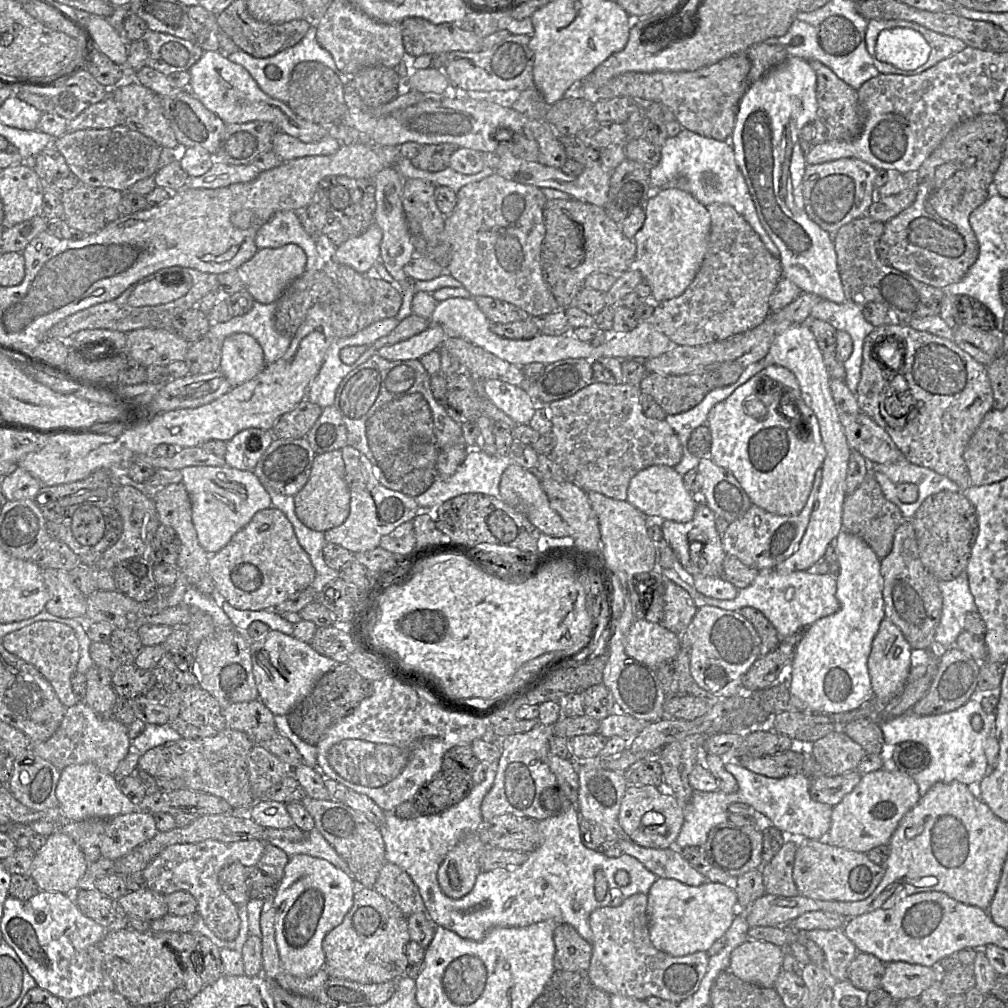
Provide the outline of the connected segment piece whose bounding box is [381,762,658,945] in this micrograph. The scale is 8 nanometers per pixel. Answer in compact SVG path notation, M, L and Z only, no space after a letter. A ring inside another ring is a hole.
M490 762L484 780L475 785L470 794L458 804L435 815L416 815L410 819L397 817L393 811L386 811L386 821L381 827L386 846L386 858L404 869L417 885L425 904L425 911L436 926L442 926L455 932L462 938L480 941L495 927L525 927L541 921L551 920L556 923L572 925L576 931L592 945L592 931L589 925L590 914L600 907L615 907L636 893L648 893L658 876L648 870L638 859L623 853L619 857L608 857L599 850L587 848L581 840L580 814L575 805L571 805L564 812L538 822L542 834L542 843L529 853L528 859L518 866L506 866L490 871L480 872L472 890L459 899L448 897L441 889L438 881L438 869L448 851L469 832L478 832L483 825L481 803L491 789L497 772L497 762ZM596 870L602 870L607 880L607 892L603 900L595 897ZM618 870L625 870L630 881L627 885L618 885L615 874Z

